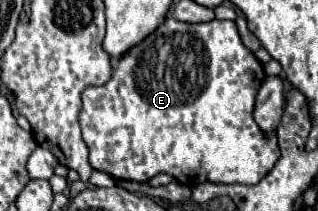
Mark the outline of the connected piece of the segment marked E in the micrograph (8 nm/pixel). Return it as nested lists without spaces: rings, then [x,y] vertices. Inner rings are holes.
[[[166,17],[152,35],[118,59],[108,83],[84,91],[78,119],[90,165],[114,179],[140,183],[150,181],[158,173],[168,173],[188,187],[206,181],[256,185],[280,159],[276,133],[264,133],[252,115],[256,93],[264,77],[262,63],[242,45],[234,21],[212,19],[208,23],[190,25]]]

